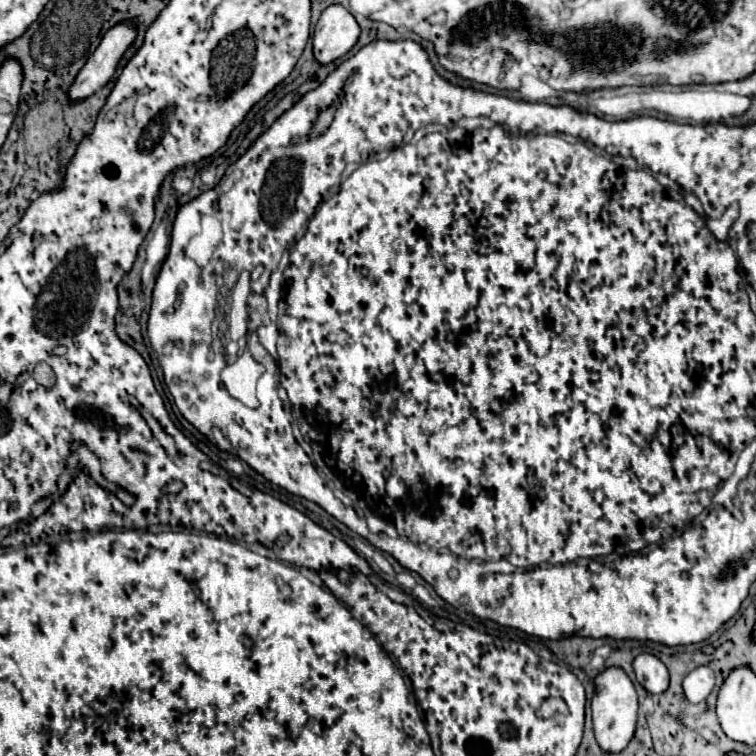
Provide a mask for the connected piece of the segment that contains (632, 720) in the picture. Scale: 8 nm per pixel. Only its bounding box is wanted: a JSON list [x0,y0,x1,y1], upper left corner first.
[592,667,638,753]

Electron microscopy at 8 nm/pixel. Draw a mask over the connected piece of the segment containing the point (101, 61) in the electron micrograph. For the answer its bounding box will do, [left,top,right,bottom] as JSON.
[70,23,136,101]

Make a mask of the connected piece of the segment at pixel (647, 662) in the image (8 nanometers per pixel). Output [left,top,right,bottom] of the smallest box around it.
[634,653,668,693]

